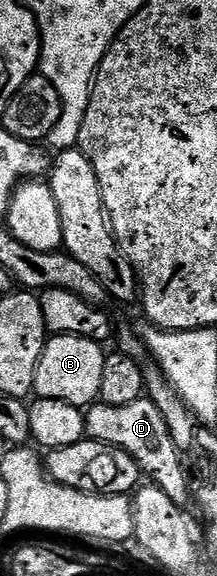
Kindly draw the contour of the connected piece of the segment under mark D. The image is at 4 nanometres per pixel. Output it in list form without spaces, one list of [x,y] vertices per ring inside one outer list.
[[[149,397],[132,401],[132,405],[108,405],[98,401],[85,412],[86,438],[98,443],[107,443],[127,451],[137,461],[139,472],[146,475],[153,486],[158,487],[175,503],[186,505],[191,502],[190,480],[188,472],[182,465],[182,457],[172,441],[172,433],[164,421],[164,413],[156,409]]]

